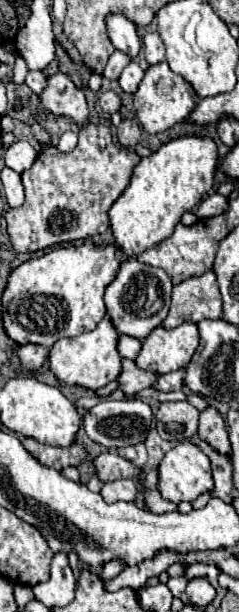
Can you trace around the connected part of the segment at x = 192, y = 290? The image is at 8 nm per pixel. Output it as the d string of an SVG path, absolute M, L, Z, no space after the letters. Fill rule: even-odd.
M214 269L174 285L170 313L162 325L172 329L184 321L200 323L204 319L222 319L222 295Z

